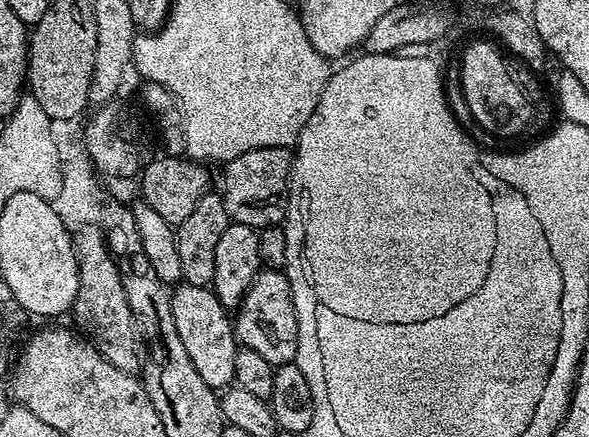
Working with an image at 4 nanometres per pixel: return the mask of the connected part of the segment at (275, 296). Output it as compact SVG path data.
M265 268L256 274L252 286L235 310L234 328L239 344L250 351L258 351L258 355L262 355L262 359L266 359L273 367L295 362L298 319L287 273Z

